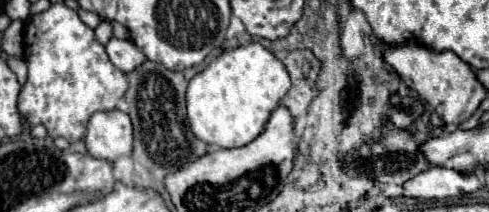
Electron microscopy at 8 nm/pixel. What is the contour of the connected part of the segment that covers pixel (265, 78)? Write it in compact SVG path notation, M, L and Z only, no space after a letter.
M252 42L220 54L198 72L186 90L190 130L196 138L218 148L238 148L252 142L264 128L272 110L290 90L284 64L262 44Z

